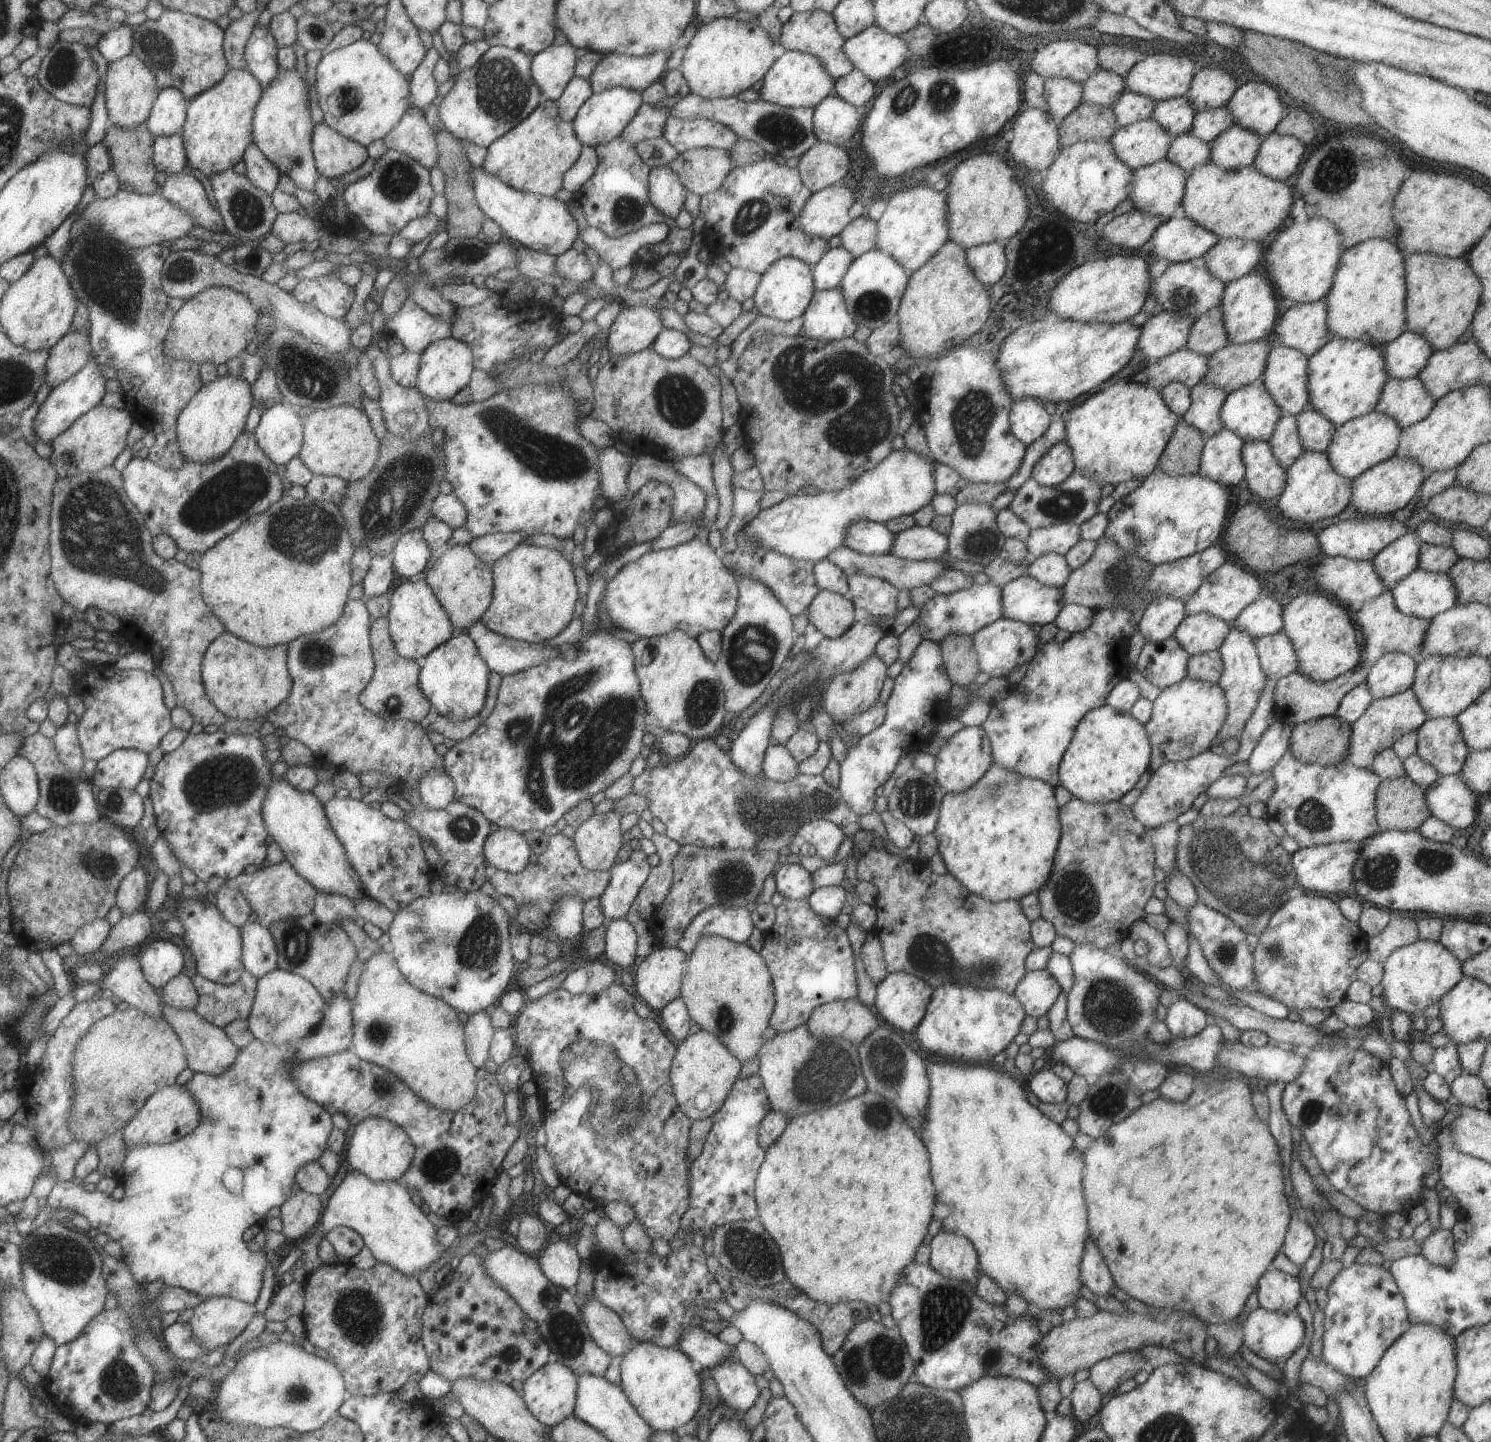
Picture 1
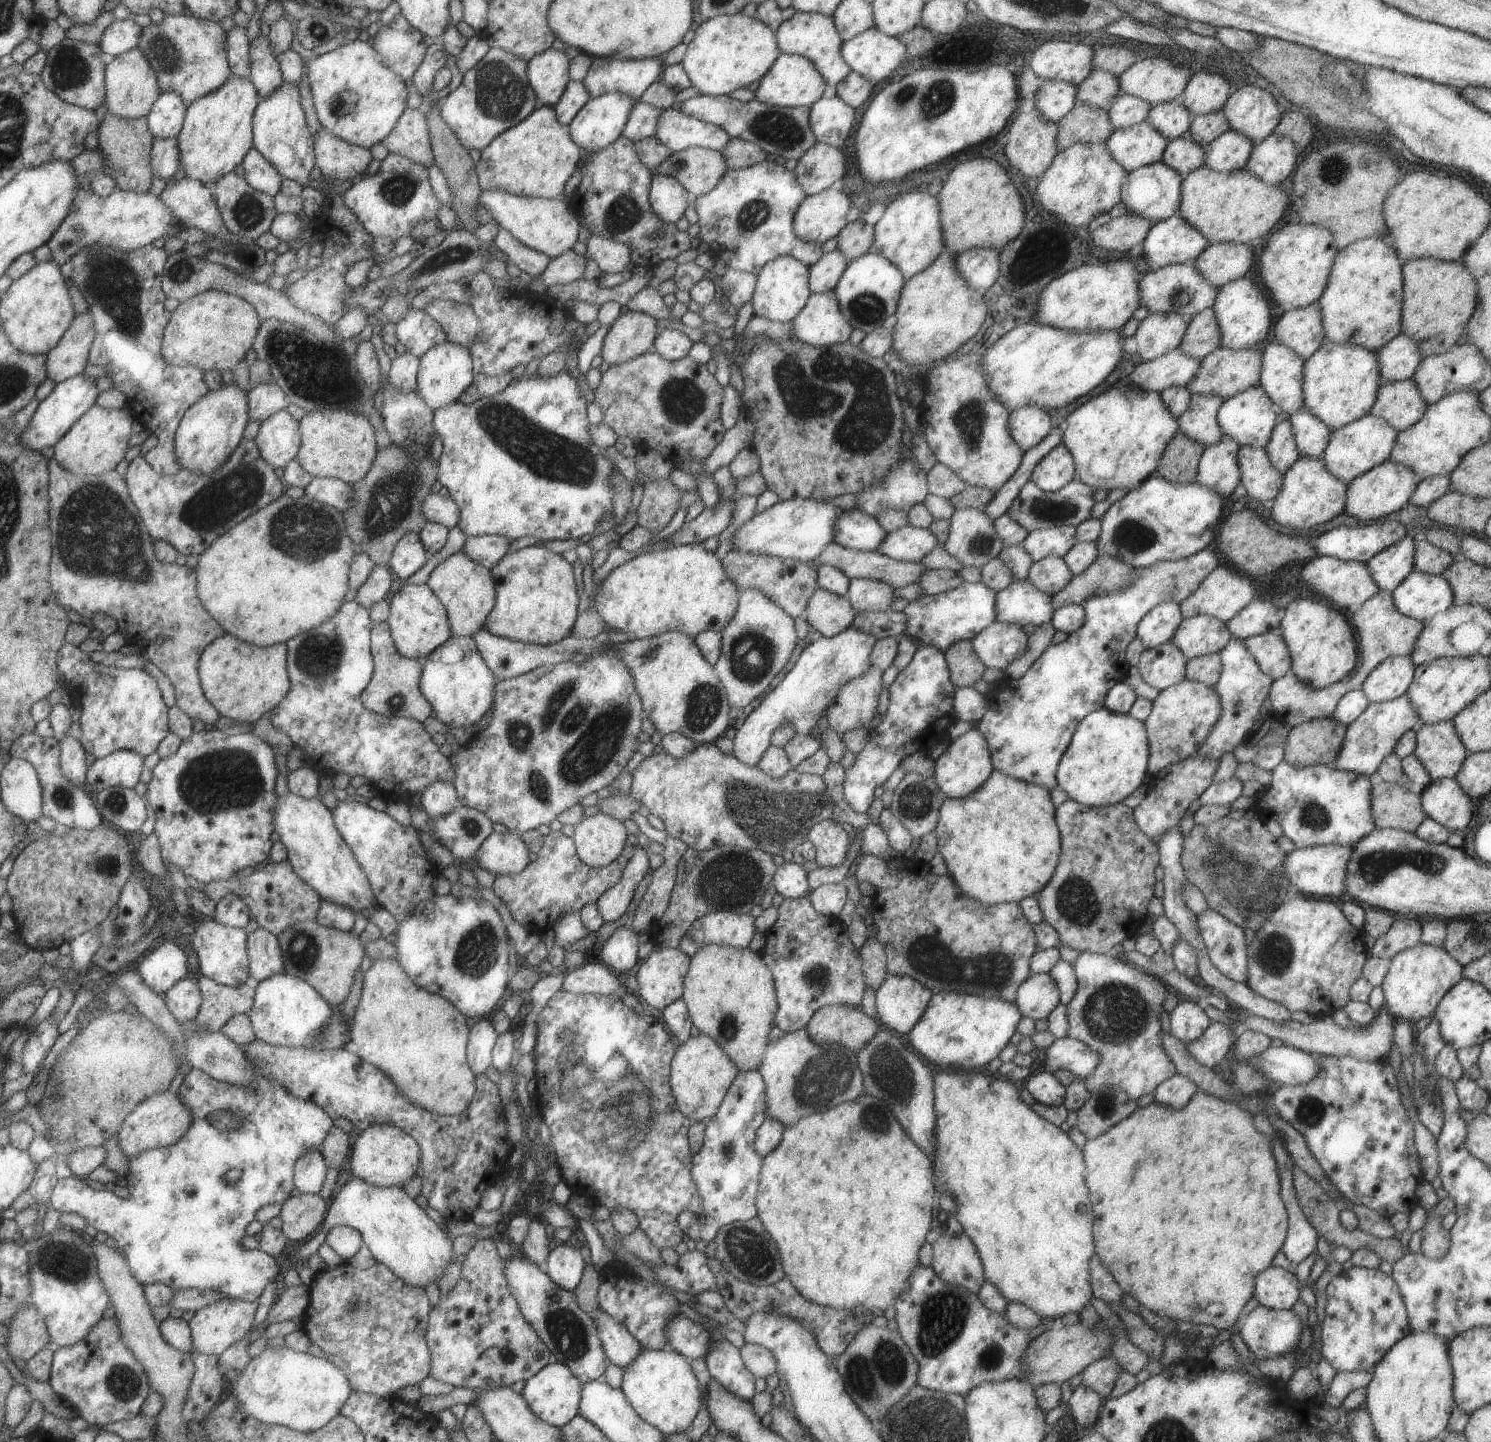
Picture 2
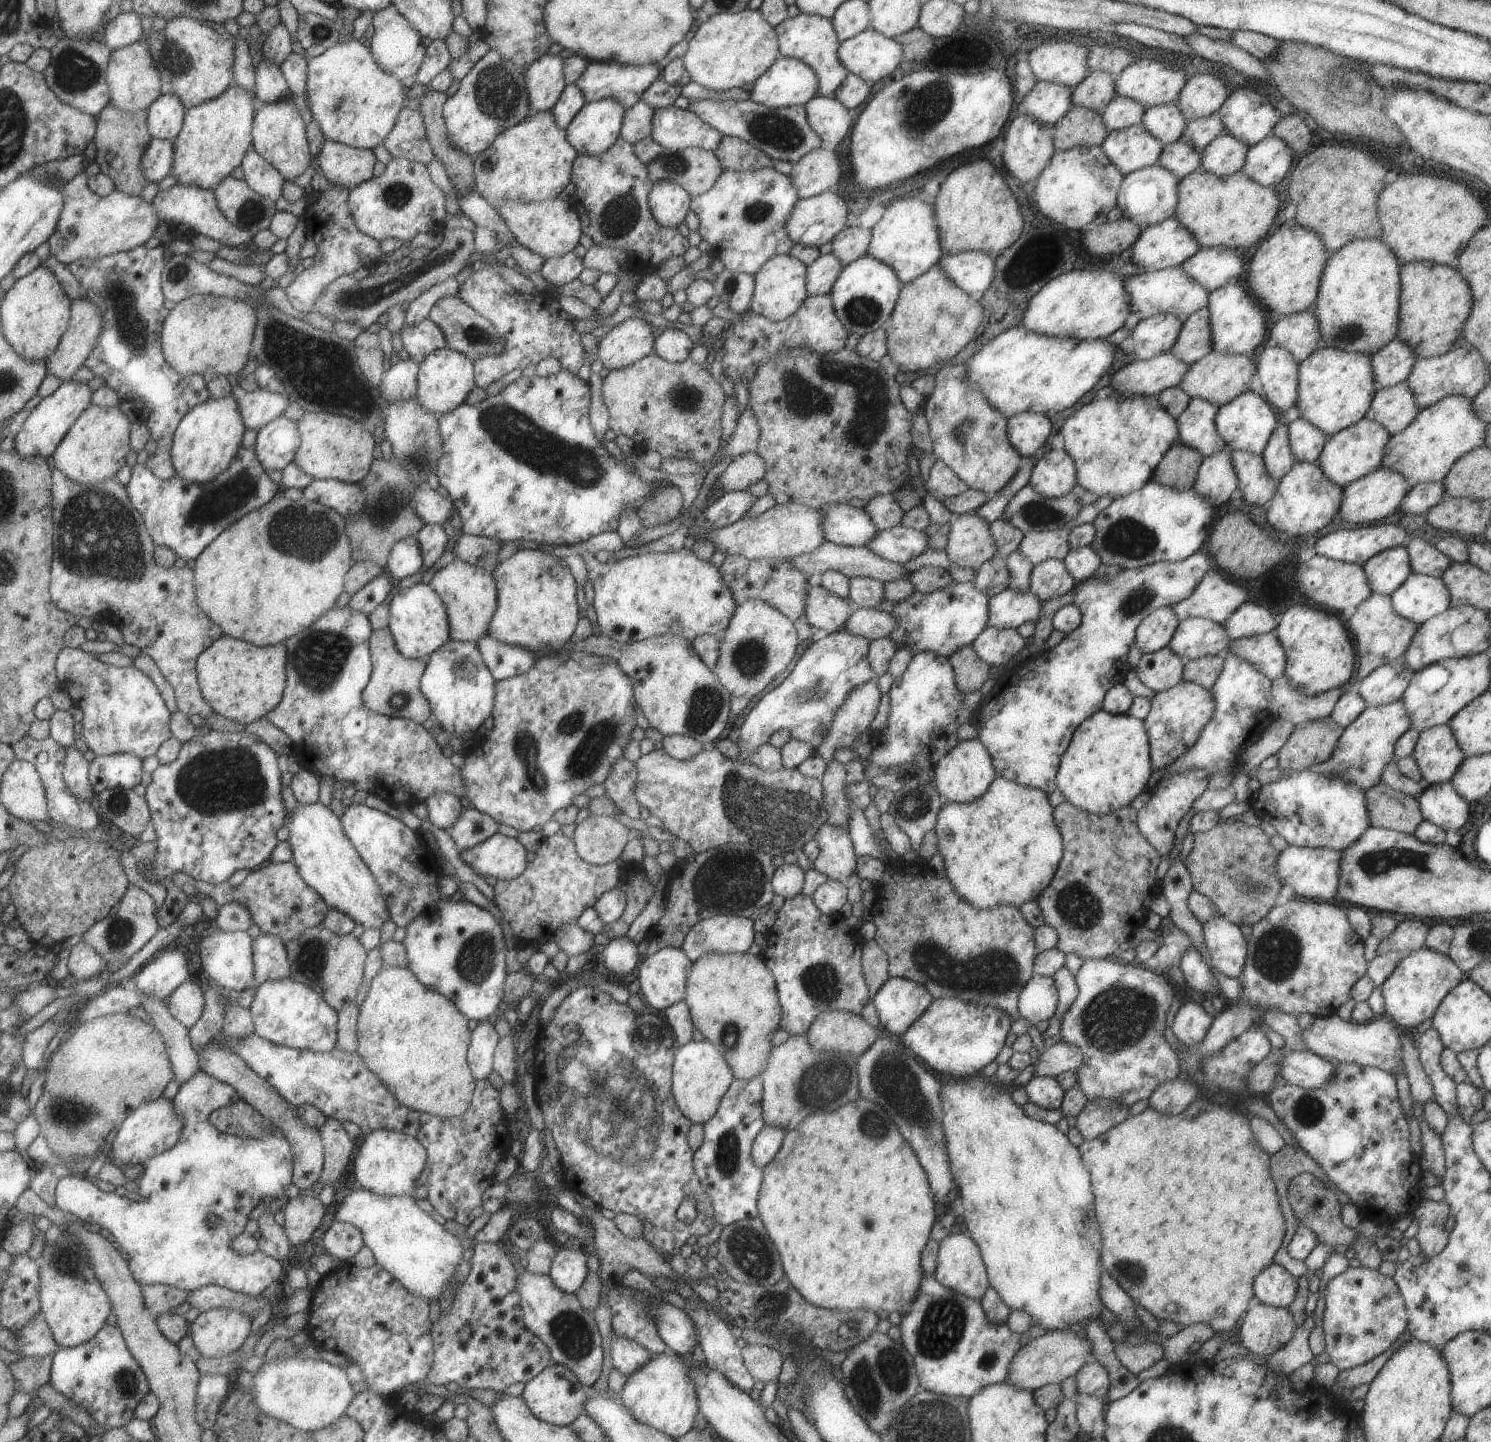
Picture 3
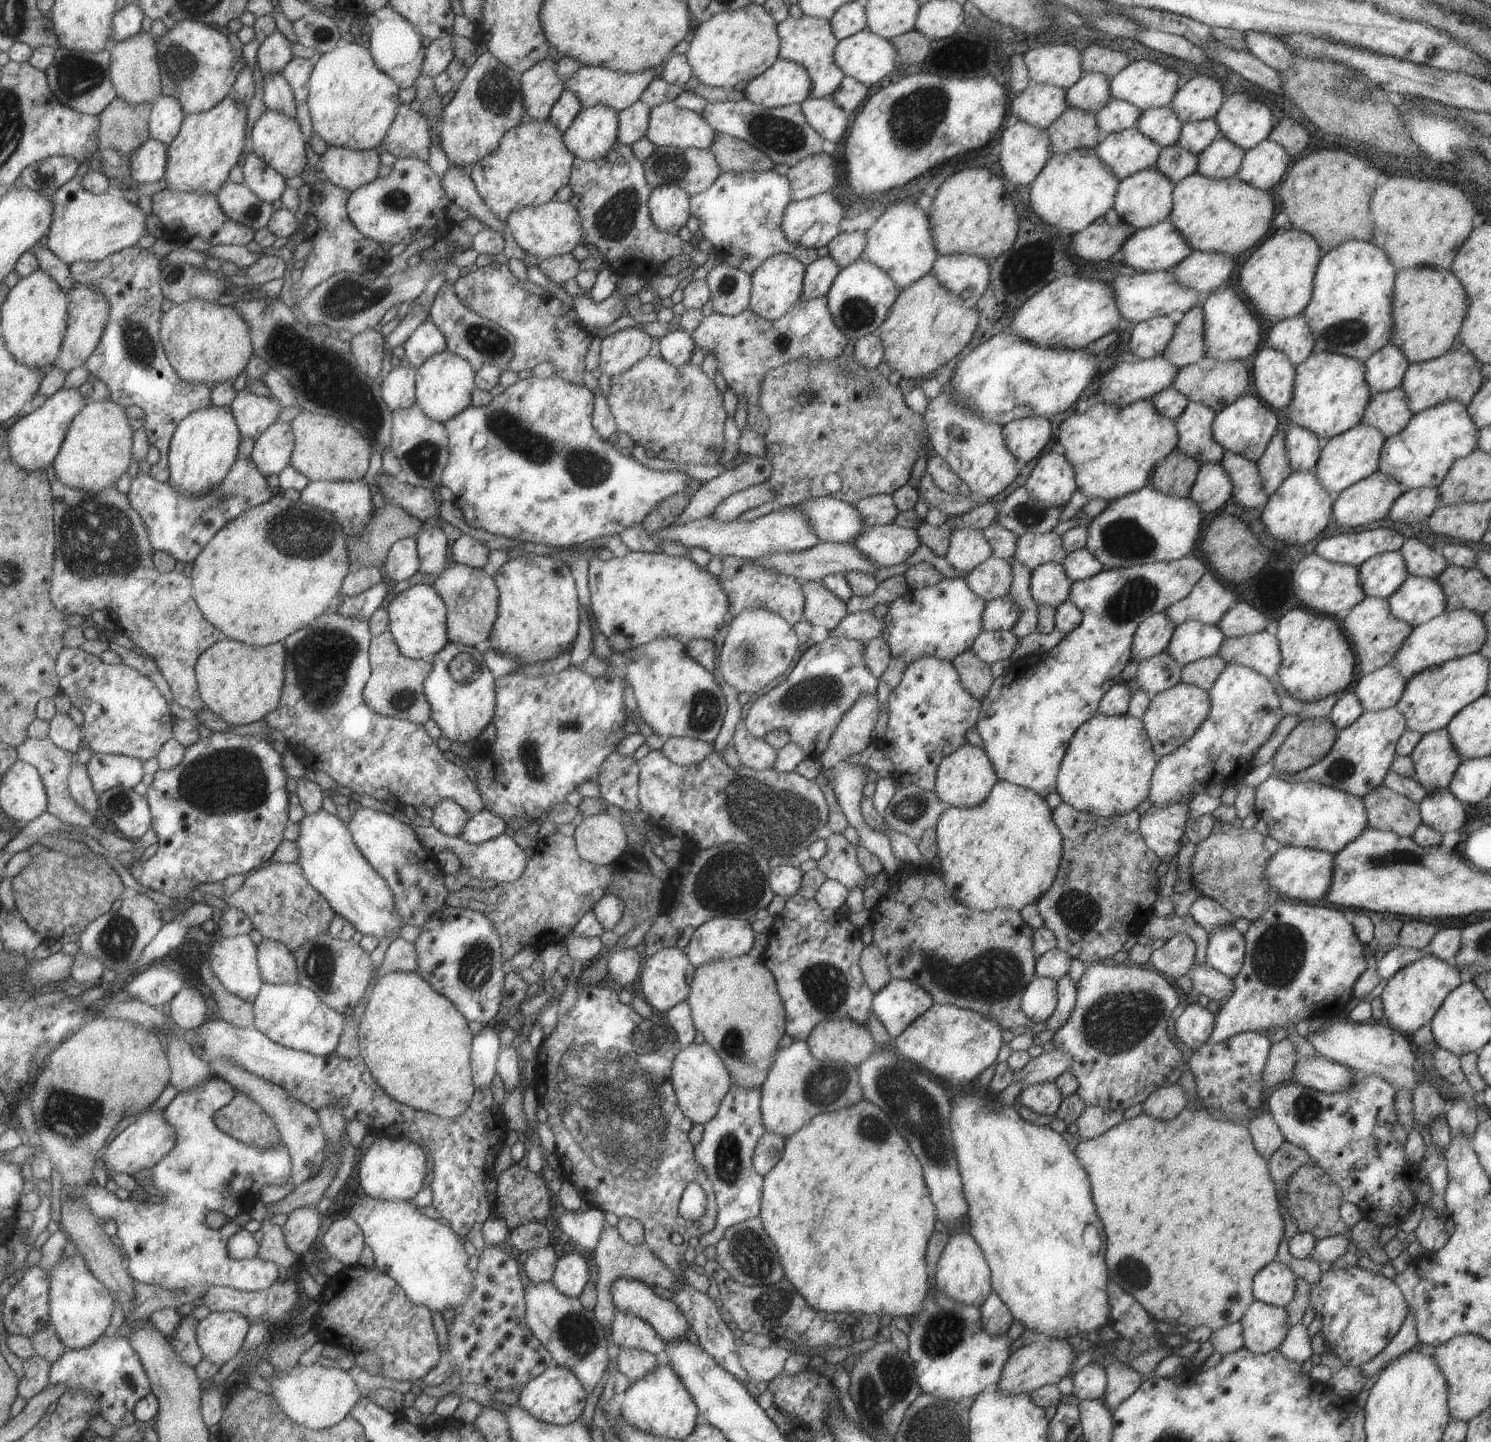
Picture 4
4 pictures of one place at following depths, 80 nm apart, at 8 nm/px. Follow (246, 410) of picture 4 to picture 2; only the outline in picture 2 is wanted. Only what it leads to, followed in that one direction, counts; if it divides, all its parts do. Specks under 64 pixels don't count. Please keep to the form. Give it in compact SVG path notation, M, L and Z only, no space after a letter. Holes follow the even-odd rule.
M273 380L252 387L246 396L250 419L261 423L274 412L285 409L288 404L284 392Z

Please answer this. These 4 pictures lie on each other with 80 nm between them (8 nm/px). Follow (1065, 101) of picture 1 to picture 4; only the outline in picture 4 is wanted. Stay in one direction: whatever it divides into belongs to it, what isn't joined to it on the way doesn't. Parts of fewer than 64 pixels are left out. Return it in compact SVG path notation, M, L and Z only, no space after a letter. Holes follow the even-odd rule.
M1030 81L1027 88L1011 100L1009 112L1018 121L1045 129L1068 107L1065 91L1064 88Z

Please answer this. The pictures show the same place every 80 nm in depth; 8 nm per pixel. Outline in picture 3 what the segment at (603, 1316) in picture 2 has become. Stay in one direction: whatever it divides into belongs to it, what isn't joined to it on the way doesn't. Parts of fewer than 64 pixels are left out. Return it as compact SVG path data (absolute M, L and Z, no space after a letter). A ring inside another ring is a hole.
M613 1335L610 1345L612 1366L626 1377L646 1365L651 1358L649 1351L625 1337L615 1337Z

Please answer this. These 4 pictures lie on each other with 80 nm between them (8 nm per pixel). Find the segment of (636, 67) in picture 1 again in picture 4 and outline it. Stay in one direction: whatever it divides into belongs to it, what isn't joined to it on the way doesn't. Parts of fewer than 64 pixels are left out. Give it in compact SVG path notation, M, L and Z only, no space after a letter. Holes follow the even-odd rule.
M580 66L571 77L565 79L564 89L575 93L579 99L581 109L595 105L603 105L619 112L639 100L640 94L653 80L654 69L647 69L640 73L620 73L605 67Z

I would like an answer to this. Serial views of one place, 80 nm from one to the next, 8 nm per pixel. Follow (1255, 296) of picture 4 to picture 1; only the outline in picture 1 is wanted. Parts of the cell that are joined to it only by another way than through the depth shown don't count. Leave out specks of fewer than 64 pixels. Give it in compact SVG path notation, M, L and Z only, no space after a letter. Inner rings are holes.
M1323 217L1307 218L1293 222L1275 234L1275 239L1263 256L1265 270L1270 283L1277 289L1279 298L1287 298L1293 303L1312 303L1324 298L1331 288L1336 264L1344 251L1340 234L1335 225Z

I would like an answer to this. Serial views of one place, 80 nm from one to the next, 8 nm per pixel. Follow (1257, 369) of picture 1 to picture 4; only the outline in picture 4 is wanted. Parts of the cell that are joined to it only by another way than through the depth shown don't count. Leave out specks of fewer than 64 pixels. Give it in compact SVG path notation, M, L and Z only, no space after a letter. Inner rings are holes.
M1204 356L1193 364L1178 368L1169 388L1181 393L1188 401L1204 404L1207 408L1218 413L1222 408L1235 402L1239 396L1247 392L1249 372L1245 369L1243 361L1218 361Z

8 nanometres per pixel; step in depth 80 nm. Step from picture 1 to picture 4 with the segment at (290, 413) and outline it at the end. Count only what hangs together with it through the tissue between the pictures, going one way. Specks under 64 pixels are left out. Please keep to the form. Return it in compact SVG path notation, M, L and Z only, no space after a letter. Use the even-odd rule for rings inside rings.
M277 420L254 440L249 458L263 476L278 475L290 464L293 439L289 424Z

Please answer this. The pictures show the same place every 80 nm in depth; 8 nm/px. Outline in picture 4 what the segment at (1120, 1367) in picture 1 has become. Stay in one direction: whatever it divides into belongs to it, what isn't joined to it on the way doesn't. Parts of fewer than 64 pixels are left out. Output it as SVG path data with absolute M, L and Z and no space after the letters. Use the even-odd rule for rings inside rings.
M1090 1362L1072 1376L1071 1396L1077 1400L1102 1400L1106 1389L1106 1374L1104 1368Z

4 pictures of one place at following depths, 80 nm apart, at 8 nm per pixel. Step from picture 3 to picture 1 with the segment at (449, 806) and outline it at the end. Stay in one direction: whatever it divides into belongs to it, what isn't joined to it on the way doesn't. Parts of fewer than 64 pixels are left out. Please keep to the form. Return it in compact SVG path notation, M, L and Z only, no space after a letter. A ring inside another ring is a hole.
M427 771L416 788L419 790L421 805L434 811L445 808L454 800L453 781L443 771Z

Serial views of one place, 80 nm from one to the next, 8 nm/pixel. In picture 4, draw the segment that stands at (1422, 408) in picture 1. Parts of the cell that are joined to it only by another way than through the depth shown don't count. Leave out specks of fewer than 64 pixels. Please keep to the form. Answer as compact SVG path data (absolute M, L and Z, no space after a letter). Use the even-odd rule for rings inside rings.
M1399 386L1387 392L1373 394L1366 404L1360 423L1376 428L1386 439L1401 432L1411 415L1404 392Z

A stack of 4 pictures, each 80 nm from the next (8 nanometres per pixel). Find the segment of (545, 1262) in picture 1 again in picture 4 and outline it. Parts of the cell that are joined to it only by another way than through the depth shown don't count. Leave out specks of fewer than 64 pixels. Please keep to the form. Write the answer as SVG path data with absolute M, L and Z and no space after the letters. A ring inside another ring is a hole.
M567 1249L565 1254L556 1260L550 1281L563 1296L579 1296L589 1281L589 1268L585 1258Z

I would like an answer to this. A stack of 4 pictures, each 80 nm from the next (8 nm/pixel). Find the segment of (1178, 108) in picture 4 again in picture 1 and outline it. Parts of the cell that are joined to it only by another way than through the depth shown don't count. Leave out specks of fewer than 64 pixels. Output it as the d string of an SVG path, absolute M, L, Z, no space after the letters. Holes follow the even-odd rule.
M1203 68L1192 76L1185 98L1196 114L1226 106L1236 88L1235 81L1224 70Z

